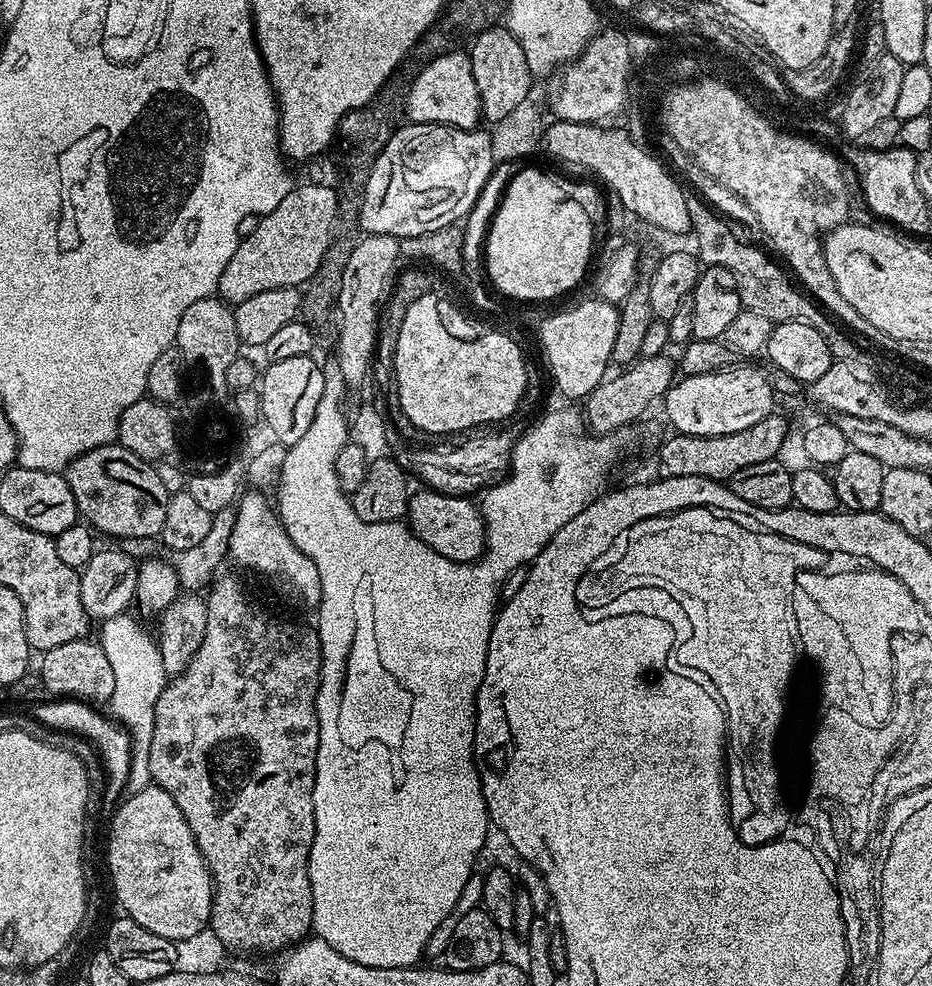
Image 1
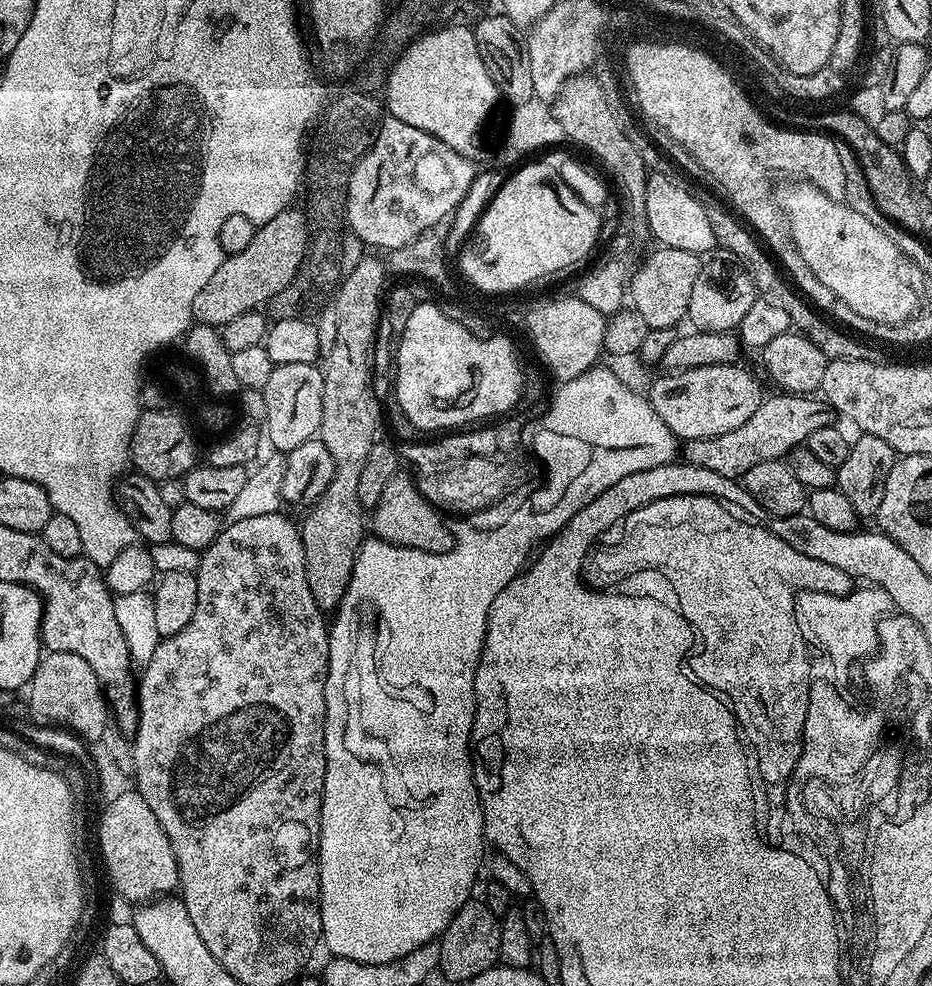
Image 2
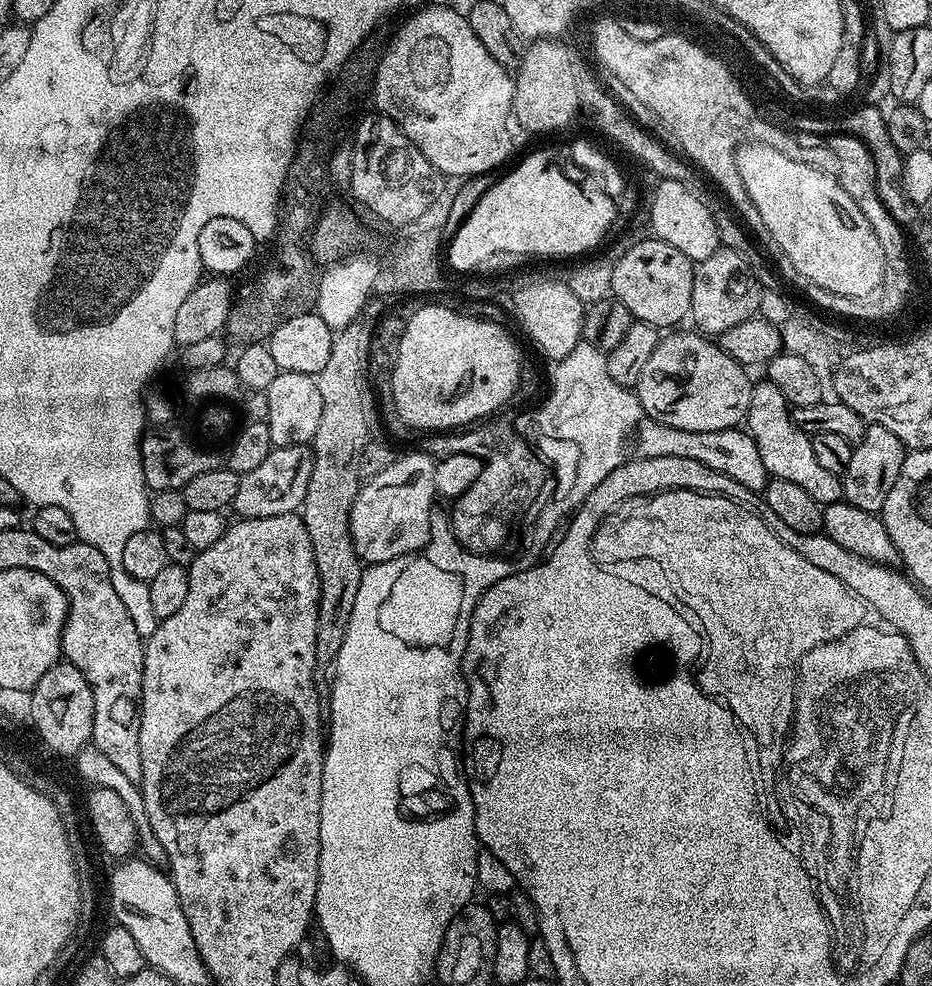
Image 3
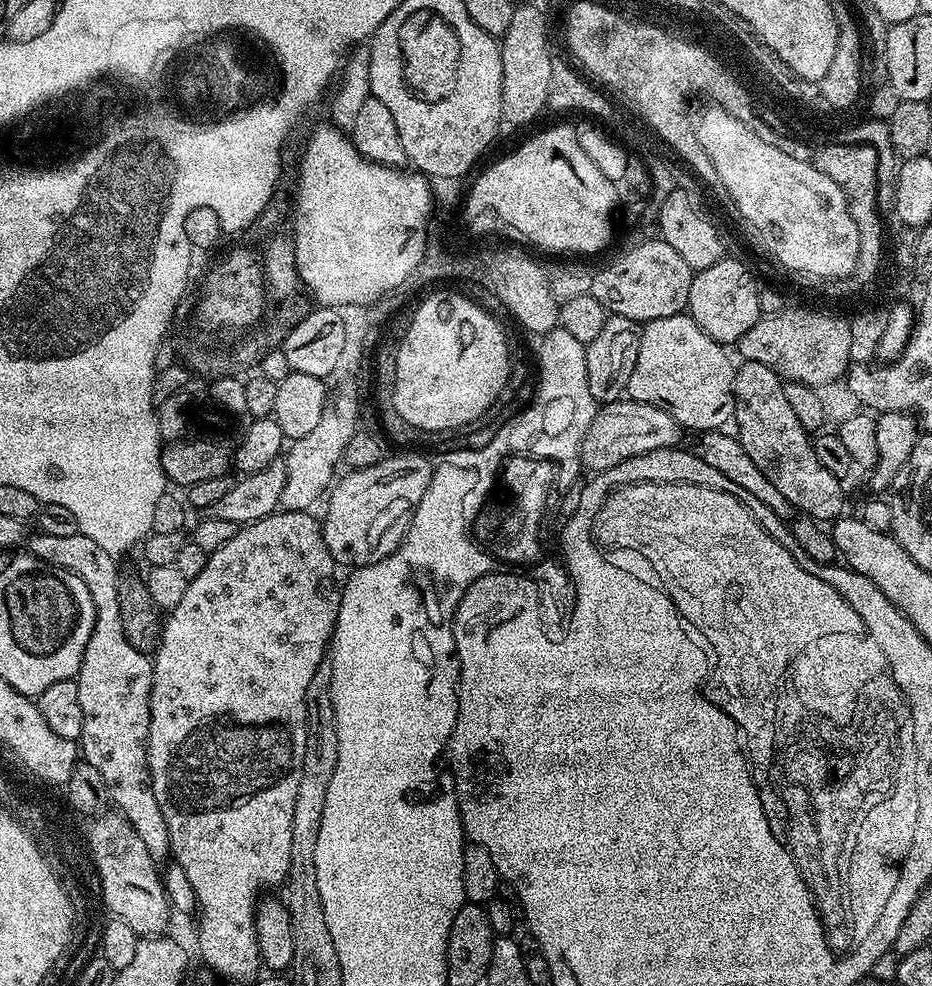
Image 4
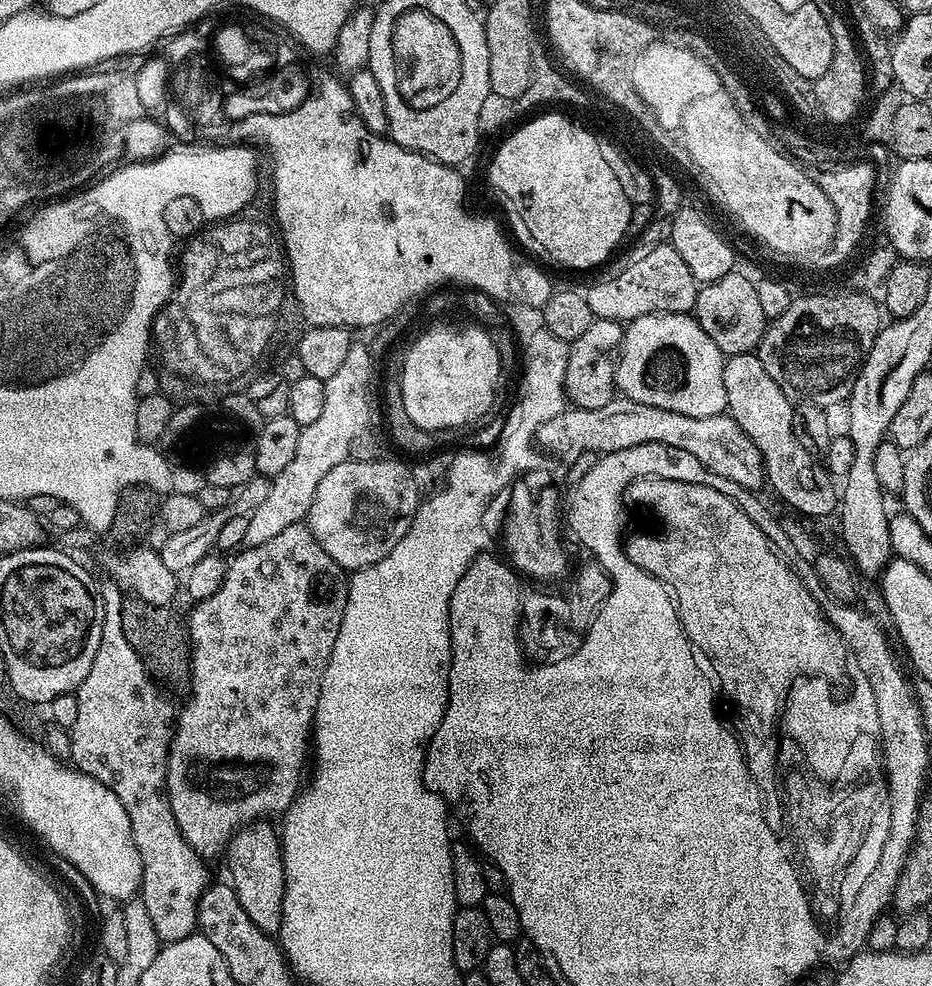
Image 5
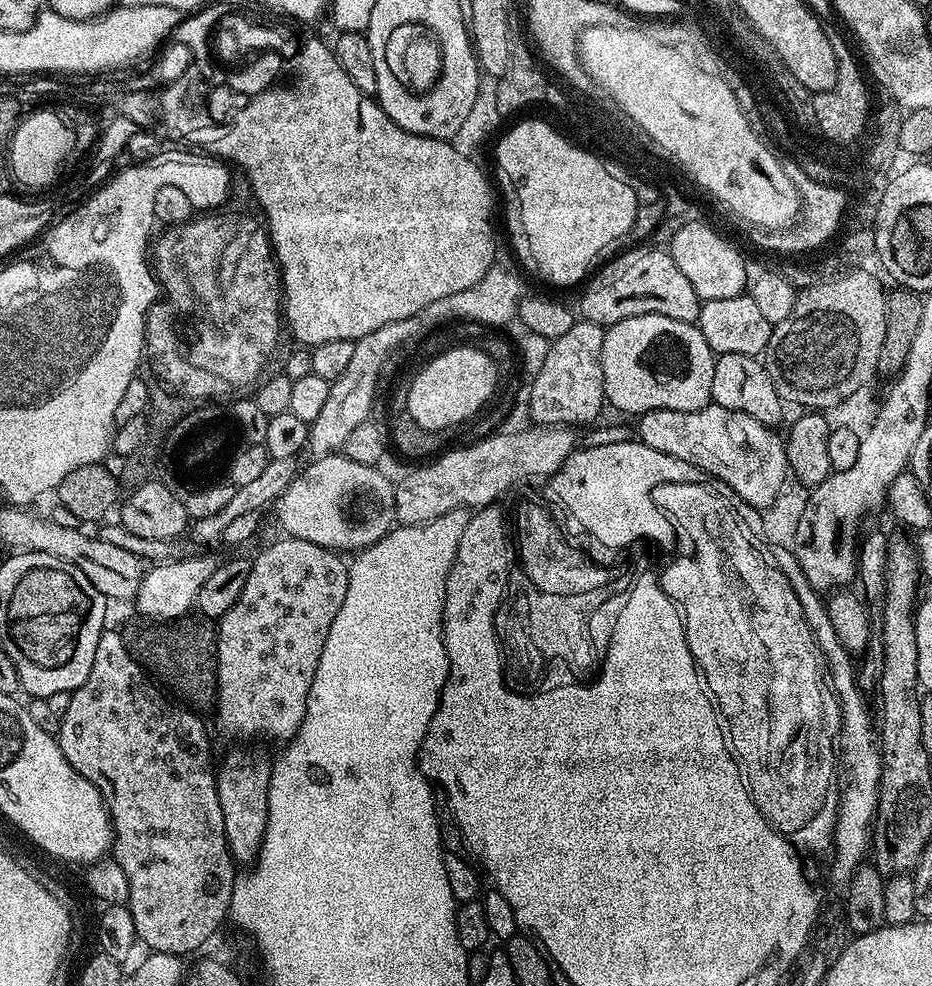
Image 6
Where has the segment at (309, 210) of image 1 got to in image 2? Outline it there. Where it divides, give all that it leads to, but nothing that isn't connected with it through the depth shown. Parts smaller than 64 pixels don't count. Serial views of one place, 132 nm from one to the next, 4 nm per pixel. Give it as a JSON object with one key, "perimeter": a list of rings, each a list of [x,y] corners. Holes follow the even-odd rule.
{"perimeter":[[[289,206],[274,214],[274,218],[257,227],[246,250],[225,255],[210,282],[206,282],[194,298],[193,321],[197,325],[220,330],[239,315],[263,309],[268,301],[282,294],[282,290],[294,282],[307,253],[308,240],[308,219],[299,207]]]}

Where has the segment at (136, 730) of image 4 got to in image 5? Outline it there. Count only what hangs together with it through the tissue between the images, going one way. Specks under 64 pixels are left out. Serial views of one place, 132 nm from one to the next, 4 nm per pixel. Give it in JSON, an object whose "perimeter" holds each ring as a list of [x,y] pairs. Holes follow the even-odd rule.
{"perimeter":[[[101,583],[98,588],[100,601],[104,604],[102,642],[98,642],[98,654],[94,654],[90,674],[86,674],[86,678],[74,693],[78,702],[78,718],[74,718],[74,726],[70,730],[70,760],[79,771],[102,782],[102,786],[114,790],[114,794],[118,794],[118,802],[126,806],[126,814],[130,814],[134,842],[142,858],[142,882],[138,896],[146,902],[146,911],[154,922],[154,930],[160,941],[171,942],[191,936],[197,931],[199,900],[204,894],[204,889],[209,886],[210,878],[208,868],[204,865],[207,864],[205,857],[199,856],[188,845],[186,838],[182,838],[168,805],[168,751],[172,745],[172,733],[176,731],[177,713],[174,708],[172,712],[171,702],[159,692],[161,689],[157,681],[148,675],[138,654],[134,654],[134,646],[126,642],[126,634],[122,630],[122,606],[126,596],[118,584],[107,583]]]}

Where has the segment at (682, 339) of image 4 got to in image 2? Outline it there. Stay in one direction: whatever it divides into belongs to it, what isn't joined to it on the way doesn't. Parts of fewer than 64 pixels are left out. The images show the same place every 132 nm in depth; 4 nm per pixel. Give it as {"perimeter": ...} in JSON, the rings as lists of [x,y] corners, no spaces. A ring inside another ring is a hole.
{"perimeter":[[[739,363],[719,364],[660,374],[664,376],[658,377],[653,382],[652,389],[647,389],[646,395],[654,406],[658,418],[662,418],[662,422],[666,422],[666,426],[670,426],[670,430],[681,441],[701,440],[718,434],[726,434],[734,430],[734,426],[742,426],[742,422],[746,422],[746,418],[750,418],[750,414],[758,410],[762,399],[759,382],[746,369],[740,367]]]}

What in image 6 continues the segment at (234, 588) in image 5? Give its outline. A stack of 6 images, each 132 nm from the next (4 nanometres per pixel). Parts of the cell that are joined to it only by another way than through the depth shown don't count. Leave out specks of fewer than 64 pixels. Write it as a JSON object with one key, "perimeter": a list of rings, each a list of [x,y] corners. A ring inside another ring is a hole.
{"perimeter":[[[285,535],[284,540],[276,540],[269,548],[261,550],[252,560],[252,569],[250,570],[250,578],[246,578],[246,586],[242,589],[242,594],[238,594],[238,602],[234,602],[234,606],[230,606],[230,610],[226,610],[226,614],[221,616],[216,628],[216,707],[214,709],[214,717],[220,723],[220,728],[228,736],[233,736],[236,740],[252,740],[255,736],[261,736],[264,740],[280,740],[279,742],[287,742],[295,736],[297,730],[302,726],[304,715],[306,714],[306,702],[310,694],[310,686],[314,682],[314,674],[320,670],[320,659],[322,654],[328,647],[328,635],[330,634],[330,626],[334,626],[334,618],[338,618],[338,610],[342,610],[342,602],[346,599],[346,586],[348,585],[348,564],[343,555],[337,554],[331,548],[323,548],[314,542],[306,542],[299,540],[293,536]]]}

